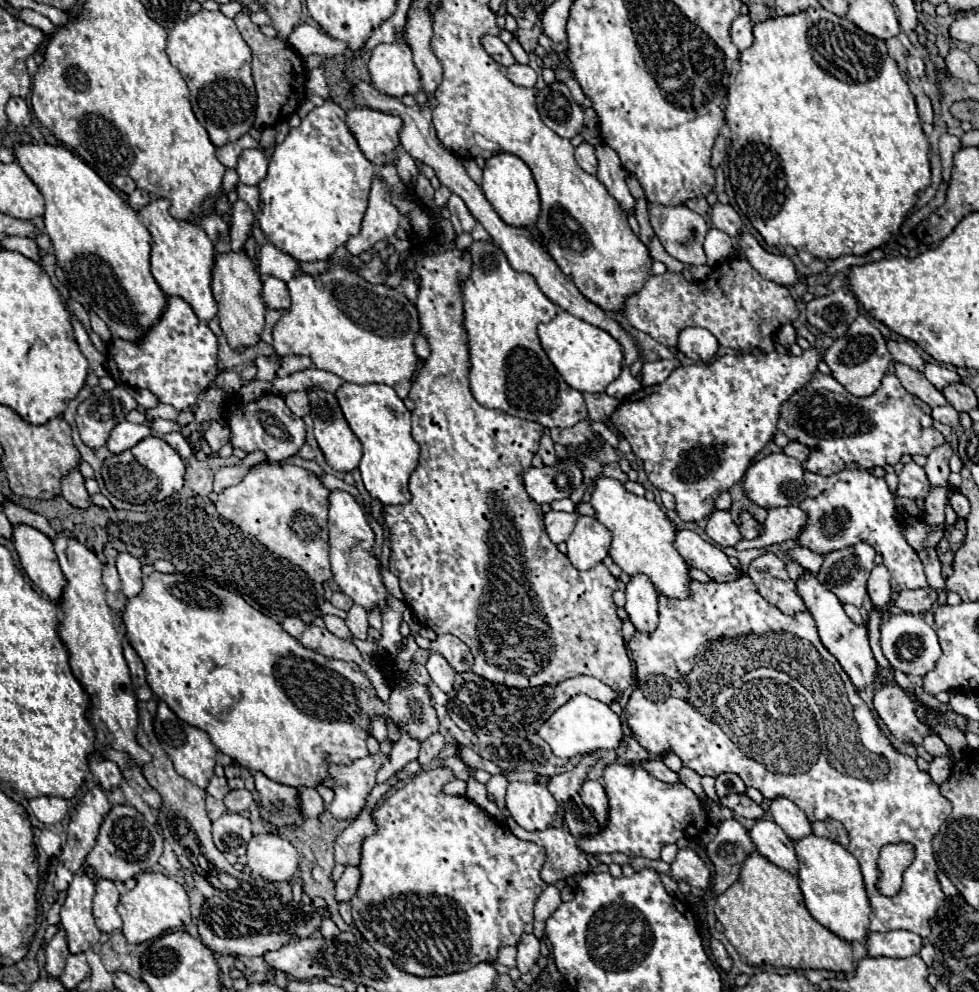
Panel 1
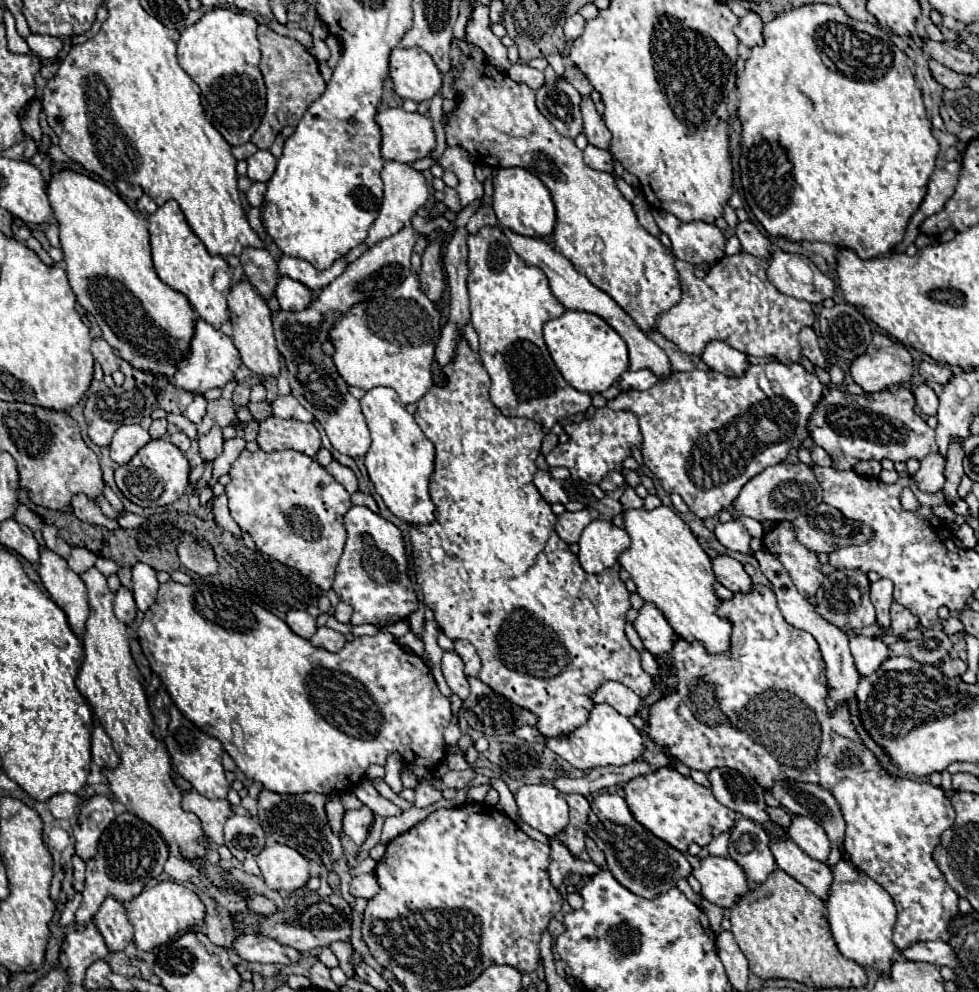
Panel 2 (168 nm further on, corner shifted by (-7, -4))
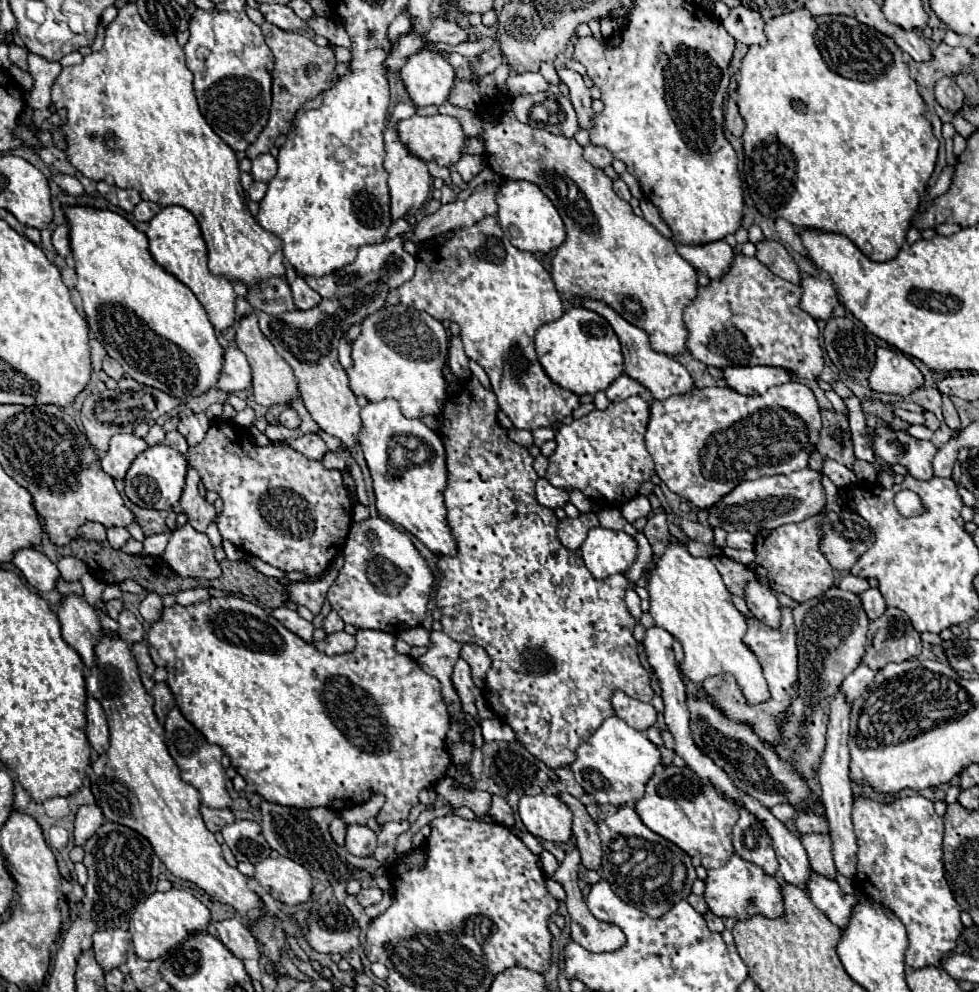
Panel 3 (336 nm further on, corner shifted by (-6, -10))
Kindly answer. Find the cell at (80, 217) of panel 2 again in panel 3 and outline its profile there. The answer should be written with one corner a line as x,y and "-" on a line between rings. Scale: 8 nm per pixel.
72,206
66,210
66,216
70,222
72,256
76,260
76,290
84,300
88,326
106,352
118,360
124,372
136,382
158,388
174,398
186,400
192,396
202,396
214,388
222,372
224,348
214,334
204,306
192,290
154,262
148,250
148,238
126,218
110,210

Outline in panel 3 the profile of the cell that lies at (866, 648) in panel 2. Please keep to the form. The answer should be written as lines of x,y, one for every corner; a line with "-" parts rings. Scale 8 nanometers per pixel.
862,664
850,676
846,676
842,686
840,686
840,690
844,692
846,702
852,704
858,698
858,694
862,694
862,690
866,690
866,686
874,680
874,674
876,674
874,670
870,670
868,666

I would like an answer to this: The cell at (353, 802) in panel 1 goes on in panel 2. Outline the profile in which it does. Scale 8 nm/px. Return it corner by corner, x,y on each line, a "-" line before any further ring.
363,806
359,810
347,810
343,814
343,832
357,844
361,846
369,834
369,828
371,828
371,822
373,822
373,812

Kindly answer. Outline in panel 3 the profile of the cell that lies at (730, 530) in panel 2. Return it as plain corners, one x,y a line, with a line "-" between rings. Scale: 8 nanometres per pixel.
732,532
726,538
726,546
740,550
754,550
754,536
750,532

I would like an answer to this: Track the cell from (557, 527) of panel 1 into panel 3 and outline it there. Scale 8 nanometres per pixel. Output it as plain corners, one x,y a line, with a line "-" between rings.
588,512
588,514
580,514
578,518
564,518
558,526
558,536
560,536
560,542
570,548
570,550
576,550
582,546
586,534
590,528
596,528
598,526
598,518
594,512

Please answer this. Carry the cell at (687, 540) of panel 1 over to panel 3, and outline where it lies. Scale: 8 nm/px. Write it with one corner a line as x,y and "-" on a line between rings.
750,582
746,584
746,602
748,608
752,610
752,614
766,626
770,628
778,628
780,626
780,602
776,598
776,594
772,594
772,590
768,586
762,586
760,582

